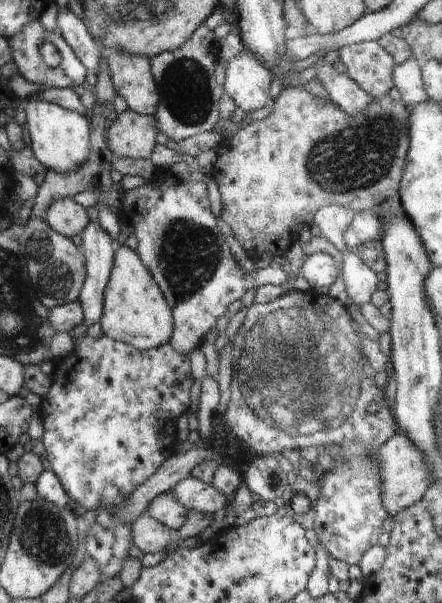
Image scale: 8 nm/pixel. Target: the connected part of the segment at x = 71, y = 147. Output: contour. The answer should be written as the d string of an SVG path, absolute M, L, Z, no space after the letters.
M28 99L28 102L26 122L29 125L35 157L47 171L51 170L58 174L76 172L90 156L89 121L84 115L63 109L63 106L51 102L33 99Z

